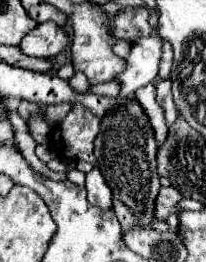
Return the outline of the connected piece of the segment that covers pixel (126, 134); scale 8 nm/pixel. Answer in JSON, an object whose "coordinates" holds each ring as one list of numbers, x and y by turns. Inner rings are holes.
{"coordinates":[[134,95,122,99,114,111,102,117,100,133,94,139,96,165,112,189,114,213,122,225,122,235,132,229,150,229,154,223,154,207,160,191,158,175,158,143,148,115]]}

